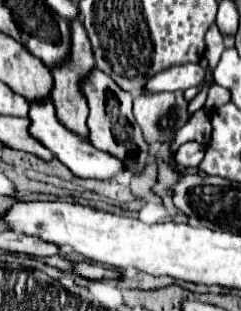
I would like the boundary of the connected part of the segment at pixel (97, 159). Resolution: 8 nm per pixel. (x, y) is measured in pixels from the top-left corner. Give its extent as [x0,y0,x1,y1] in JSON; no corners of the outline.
[30,97,126,179]

